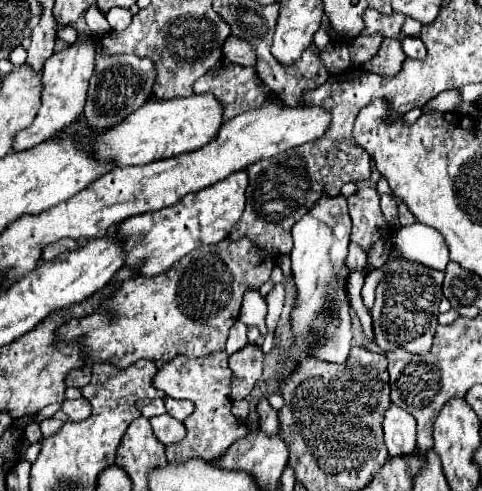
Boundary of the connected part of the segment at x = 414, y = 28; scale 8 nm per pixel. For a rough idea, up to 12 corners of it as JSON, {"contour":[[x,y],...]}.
{"contour":[[406,17],[402,27],[402,35],[418,36],[422,24]]}

